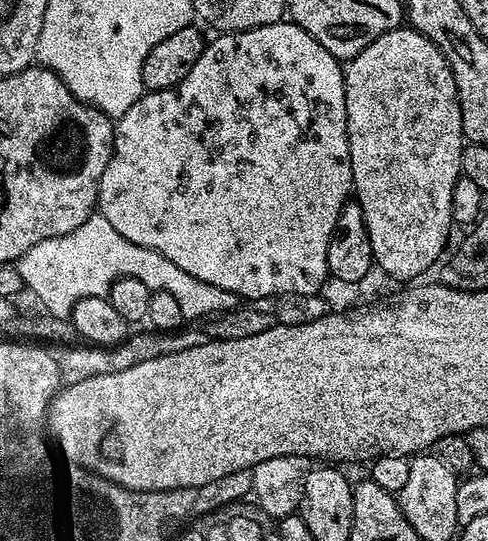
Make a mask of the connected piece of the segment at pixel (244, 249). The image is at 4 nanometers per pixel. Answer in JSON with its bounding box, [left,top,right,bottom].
[97,22,353,302]

